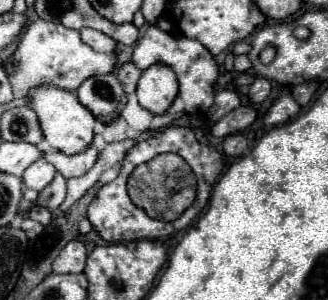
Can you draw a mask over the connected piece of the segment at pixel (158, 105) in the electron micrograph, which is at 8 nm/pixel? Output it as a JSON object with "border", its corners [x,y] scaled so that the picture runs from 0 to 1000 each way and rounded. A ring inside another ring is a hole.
{"border":[[[463,217],[433,237],[415,297],[421,337],[470,383],[494,383],[543,317],[543,263],[512,217]]]}

